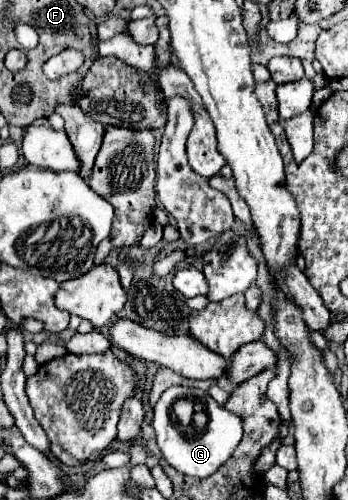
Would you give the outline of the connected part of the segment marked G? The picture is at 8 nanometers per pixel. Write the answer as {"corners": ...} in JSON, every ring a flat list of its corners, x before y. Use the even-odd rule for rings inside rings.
{"corners":[[171,386,169,390,163,392,155,406,155,418,153,418,153,428,157,432,157,444,165,456,165,460,177,468,179,472,195,478,209,478,211,474,217,472,217,468,233,454,237,448,243,428,241,428,241,418,227,408,219,406,207,392,201,392,197,388,189,386],[191,398,199,400,203,404,203,410,199,410,199,428,189,428,179,422,179,418,173,412,173,404,177,400]]}

